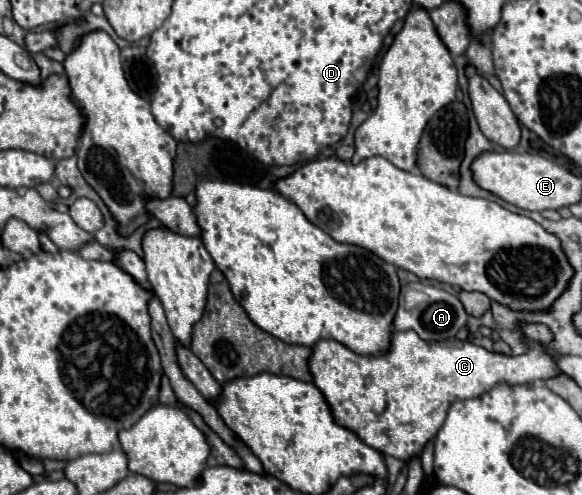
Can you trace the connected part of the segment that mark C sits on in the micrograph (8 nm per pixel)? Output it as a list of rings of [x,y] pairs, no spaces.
[[[396,331],[392,335],[392,349],[378,357],[358,355],[332,339],[320,341],[312,349],[310,371],[314,375],[316,387],[324,393],[328,405],[332,407],[332,415],[338,425],[356,431],[364,443],[378,449],[380,453],[402,461],[410,461],[412,457],[418,457],[424,445],[436,437],[438,429],[446,419],[448,407],[454,401],[480,397],[482,393],[490,391],[498,383],[516,387],[516,385],[532,385],[536,381],[544,383],[546,379],[562,375],[556,357],[550,355],[544,347],[532,347],[522,355],[502,355],[502,353],[486,351],[484,347],[474,345],[470,341],[460,341],[456,337],[452,339],[452,343],[450,341],[428,343],[420,339],[416,331]]]

